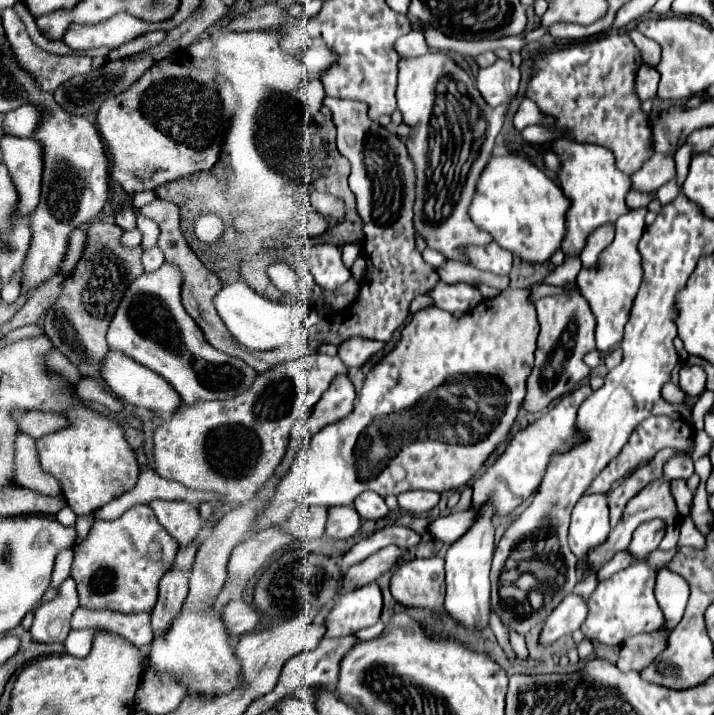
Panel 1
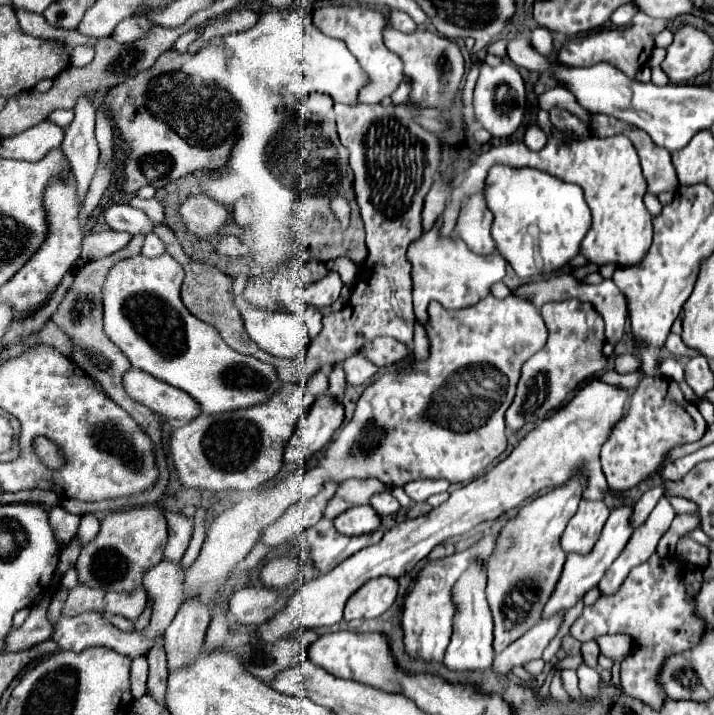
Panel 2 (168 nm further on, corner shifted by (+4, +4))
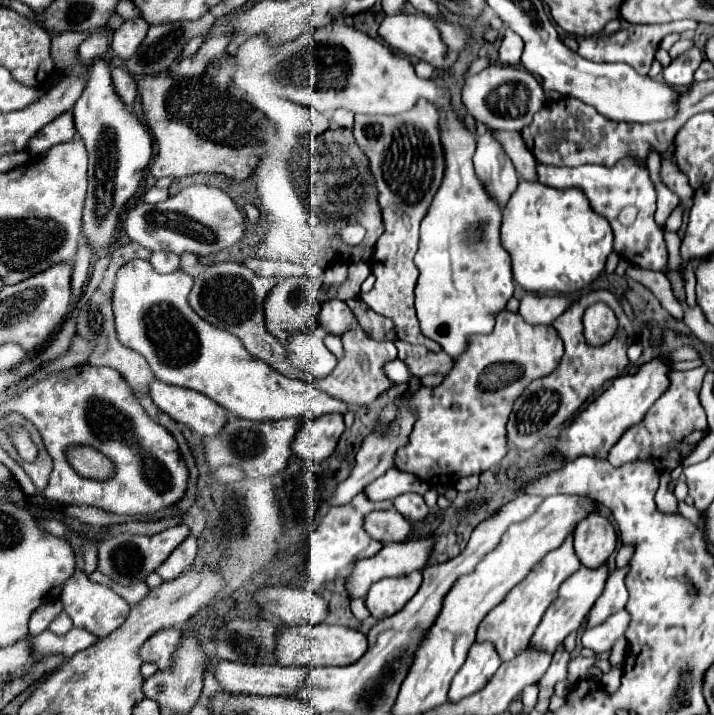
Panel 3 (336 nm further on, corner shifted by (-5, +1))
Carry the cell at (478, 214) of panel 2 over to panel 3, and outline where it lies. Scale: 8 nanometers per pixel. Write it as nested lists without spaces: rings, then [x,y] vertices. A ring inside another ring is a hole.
[[[485,133],[477,139],[473,163],[477,179],[481,179],[489,197],[499,203],[499,207],[503,207],[509,201],[509,195],[515,191],[519,177],[511,159],[505,155],[505,151],[491,133]]]

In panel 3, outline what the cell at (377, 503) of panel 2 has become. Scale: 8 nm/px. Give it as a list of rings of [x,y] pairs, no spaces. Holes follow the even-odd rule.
[[[417,493],[399,495],[397,499],[393,499],[393,507],[409,521],[419,521],[419,519],[423,519],[429,513],[423,497],[417,495]]]

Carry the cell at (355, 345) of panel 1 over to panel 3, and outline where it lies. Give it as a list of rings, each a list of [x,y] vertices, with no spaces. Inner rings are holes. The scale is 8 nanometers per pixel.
[[[397,341],[397,359],[407,363],[413,377],[423,377],[427,373],[447,375],[453,367],[453,359],[445,355],[445,351],[433,353],[421,345],[411,345],[405,341]]]

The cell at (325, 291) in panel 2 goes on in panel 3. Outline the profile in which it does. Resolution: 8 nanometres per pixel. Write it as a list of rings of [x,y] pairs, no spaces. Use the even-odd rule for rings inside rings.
[[[341,299],[325,301],[323,309],[321,309],[321,315],[319,315],[321,327],[327,329],[333,335],[341,335],[353,319],[355,319],[355,315],[347,307],[347,303],[341,301]]]

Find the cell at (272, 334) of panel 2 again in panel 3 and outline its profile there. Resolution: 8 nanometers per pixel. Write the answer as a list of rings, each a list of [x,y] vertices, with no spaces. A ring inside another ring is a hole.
[[[319,327],[313,333],[311,331],[291,333],[287,337],[285,351],[289,361],[299,371],[311,373],[315,379],[329,375],[337,363],[337,357],[323,345],[323,333]]]

